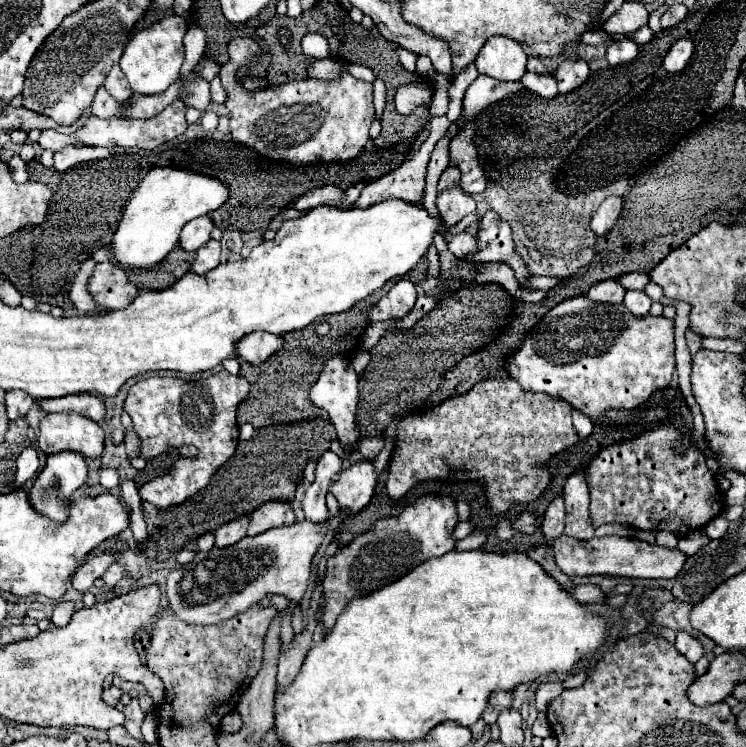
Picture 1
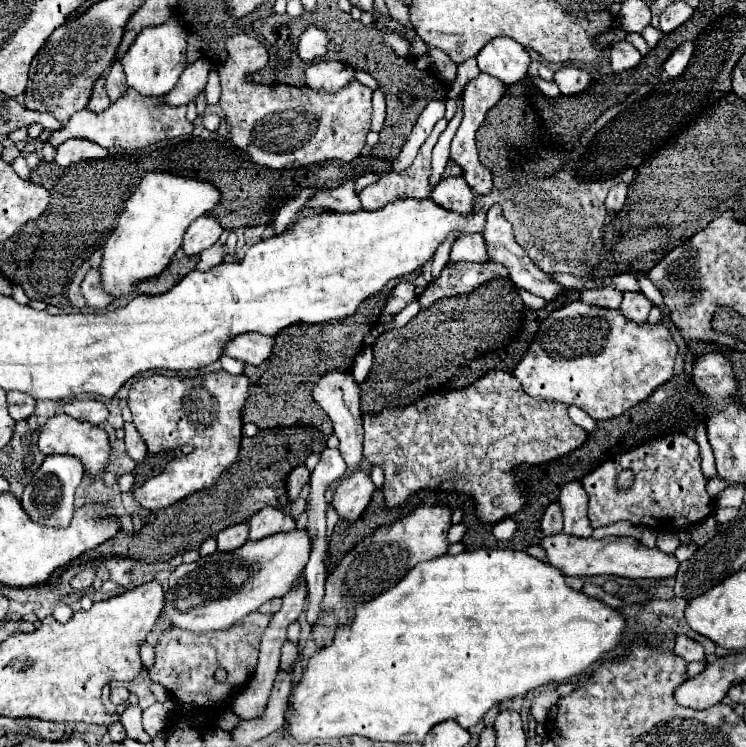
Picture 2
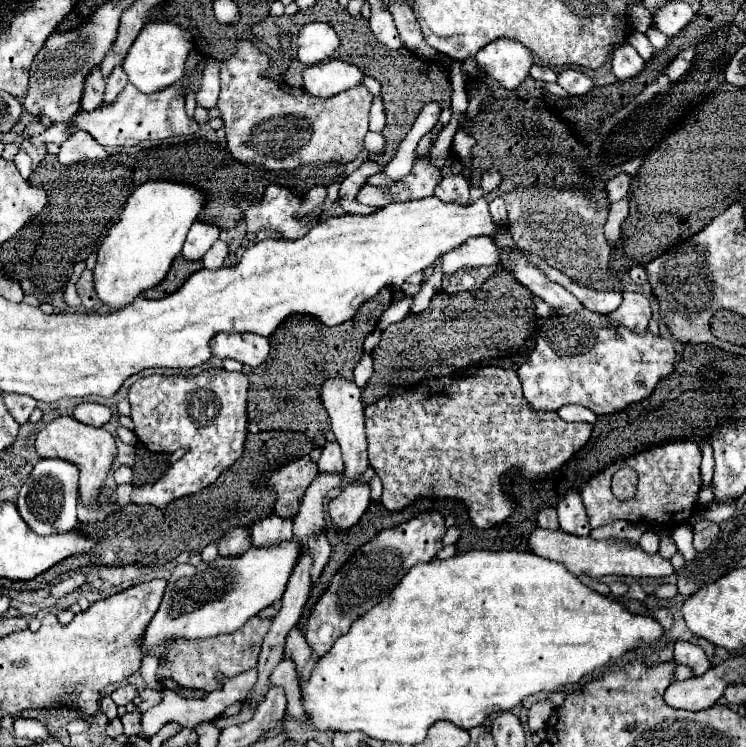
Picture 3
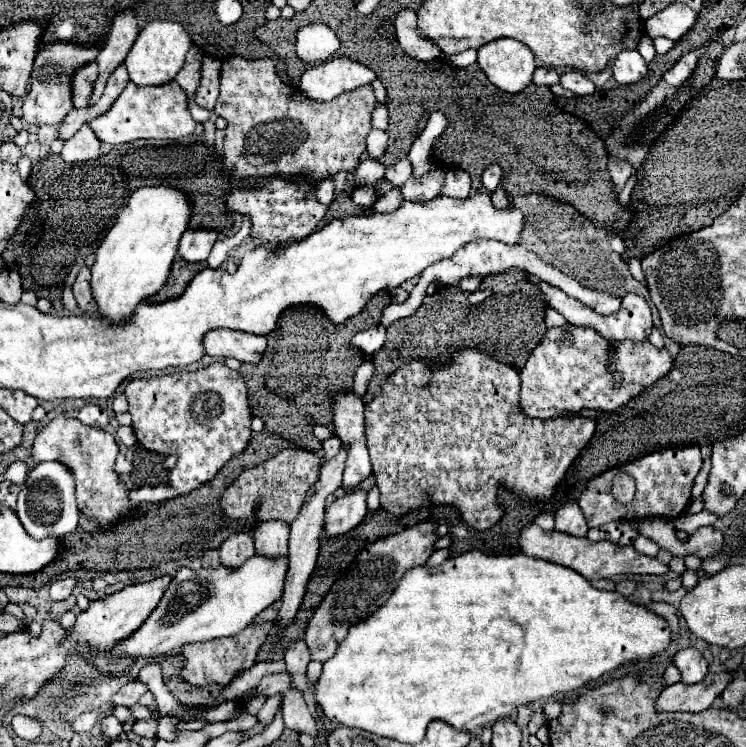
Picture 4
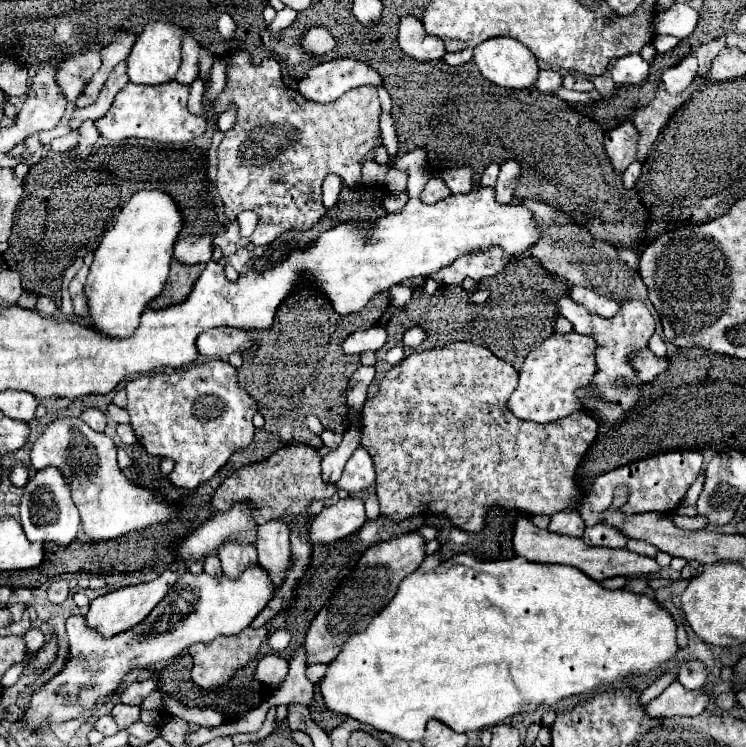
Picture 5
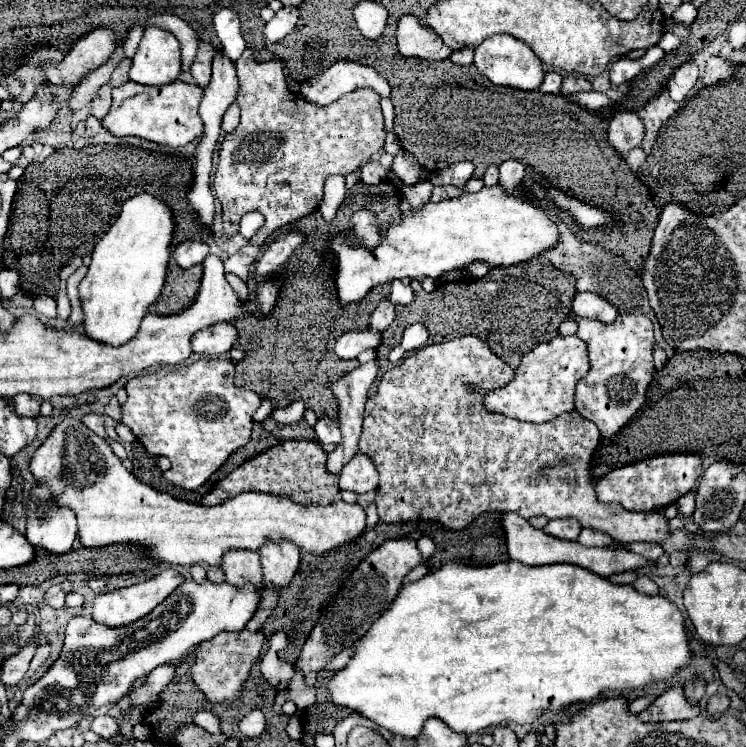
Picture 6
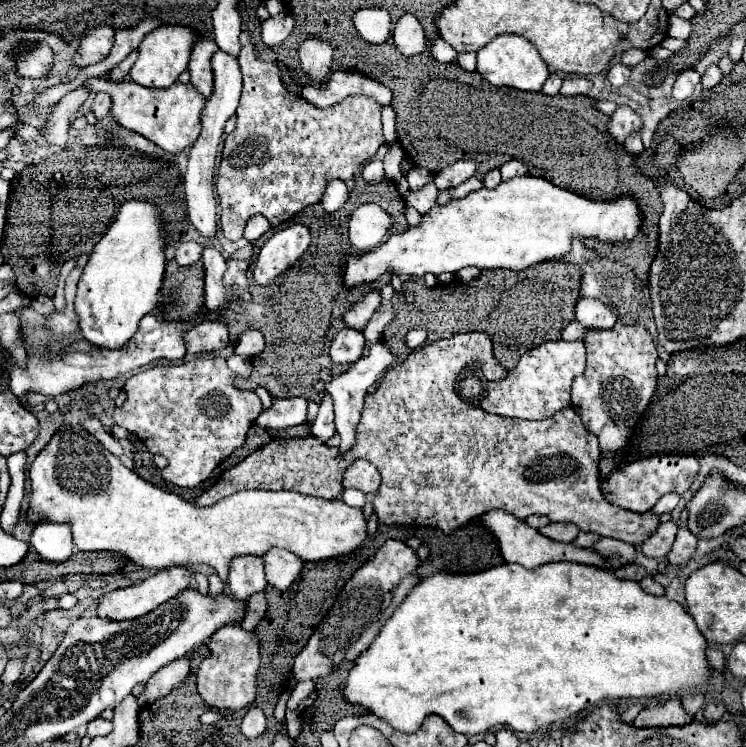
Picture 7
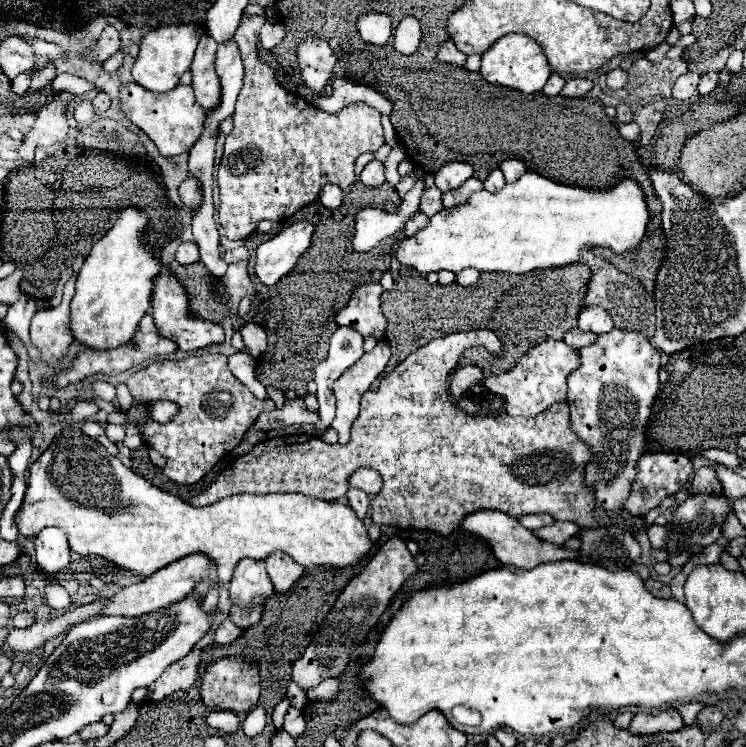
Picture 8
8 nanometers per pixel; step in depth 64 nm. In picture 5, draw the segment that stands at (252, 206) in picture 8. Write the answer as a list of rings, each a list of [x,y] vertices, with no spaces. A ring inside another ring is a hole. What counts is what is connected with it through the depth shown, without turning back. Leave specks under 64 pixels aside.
[[[246,50],[228,58],[228,88],[218,100],[220,112],[230,102],[238,106],[238,120],[218,146],[216,190],[230,222],[236,220],[242,210],[254,210],[260,216],[260,222],[251,236],[251,243],[256,246],[268,246],[286,230],[306,230],[318,222],[324,216],[324,206],[320,200],[324,178],[328,174],[338,174],[346,178],[348,186],[356,188],[356,184],[360,184],[362,160],[366,160],[380,144],[382,110],[378,102],[378,90],[374,86],[354,88],[328,104],[308,102],[304,96],[300,96],[300,92],[292,92],[284,86],[280,64],[276,60],[268,58],[260,66],[254,66]]]

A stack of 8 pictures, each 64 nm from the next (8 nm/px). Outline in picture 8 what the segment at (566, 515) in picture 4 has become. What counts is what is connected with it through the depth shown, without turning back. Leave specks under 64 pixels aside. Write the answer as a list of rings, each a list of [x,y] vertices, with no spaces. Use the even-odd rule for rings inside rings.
[[[554,522],[552,526],[544,526],[544,528],[534,530],[534,534],[536,534],[536,538],[540,538],[544,542],[552,542],[556,546],[562,546],[568,538],[578,534],[578,526],[572,522]]]

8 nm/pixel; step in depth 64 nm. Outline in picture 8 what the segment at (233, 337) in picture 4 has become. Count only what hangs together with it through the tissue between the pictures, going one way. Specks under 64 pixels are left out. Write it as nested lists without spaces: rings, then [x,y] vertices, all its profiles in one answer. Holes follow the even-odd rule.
[[[164,264],[160,274],[154,278],[152,318],[154,318],[156,330],[162,336],[168,336],[170,340],[174,340],[178,348],[184,352],[198,350],[208,344],[218,344],[224,340],[224,330],[220,324],[212,324],[206,320],[192,320],[192,316],[188,316],[188,298],[184,296],[184,288],[180,288],[180,280],[172,280],[172,276],[168,276],[168,264]]]

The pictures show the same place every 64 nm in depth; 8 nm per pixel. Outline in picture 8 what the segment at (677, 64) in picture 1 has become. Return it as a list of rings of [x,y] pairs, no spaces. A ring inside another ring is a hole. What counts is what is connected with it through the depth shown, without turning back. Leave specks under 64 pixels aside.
[[[686,72],[684,76],[680,76],[672,88],[672,98],[676,100],[688,100],[692,98],[692,94],[696,92],[696,86],[700,82],[700,74],[698,72]]]

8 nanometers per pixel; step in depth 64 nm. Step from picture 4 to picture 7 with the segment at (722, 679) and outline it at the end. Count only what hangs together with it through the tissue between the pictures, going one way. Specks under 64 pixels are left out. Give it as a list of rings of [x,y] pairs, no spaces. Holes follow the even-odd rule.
[[[672,698],[664,704],[656,704],[650,708],[644,708],[636,720],[634,726],[636,728],[656,728],[656,726],[684,726],[688,724],[692,718],[684,712],[682,704],[678,698]]]

